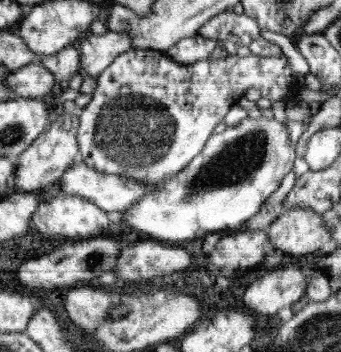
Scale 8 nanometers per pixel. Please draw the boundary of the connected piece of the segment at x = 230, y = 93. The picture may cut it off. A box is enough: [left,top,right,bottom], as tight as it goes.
[79,50,291,185]

